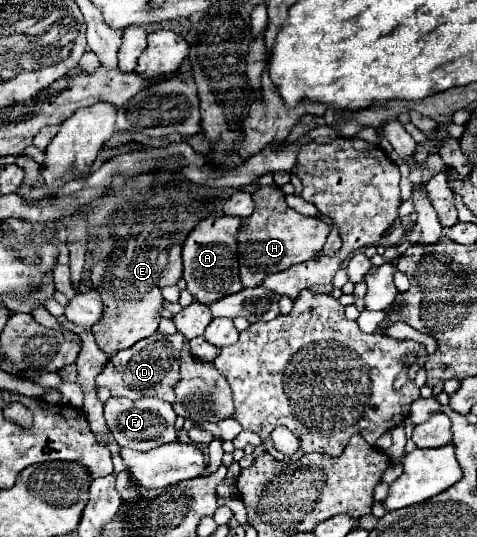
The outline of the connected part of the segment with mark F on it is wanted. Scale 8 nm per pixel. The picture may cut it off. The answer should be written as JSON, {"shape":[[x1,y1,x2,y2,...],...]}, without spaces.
{"shape":[[109,398,105,402,105,422,115,436,119,446,127,446,133,450,151,450,161,444,175,442,175,412,169,402,163,402,159,398,141,398,141,400,129,400,129,398]]}

